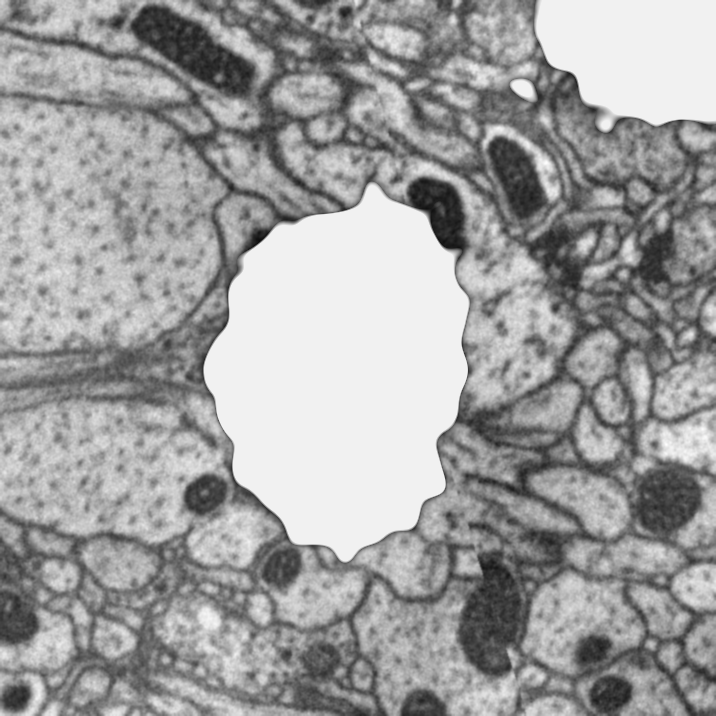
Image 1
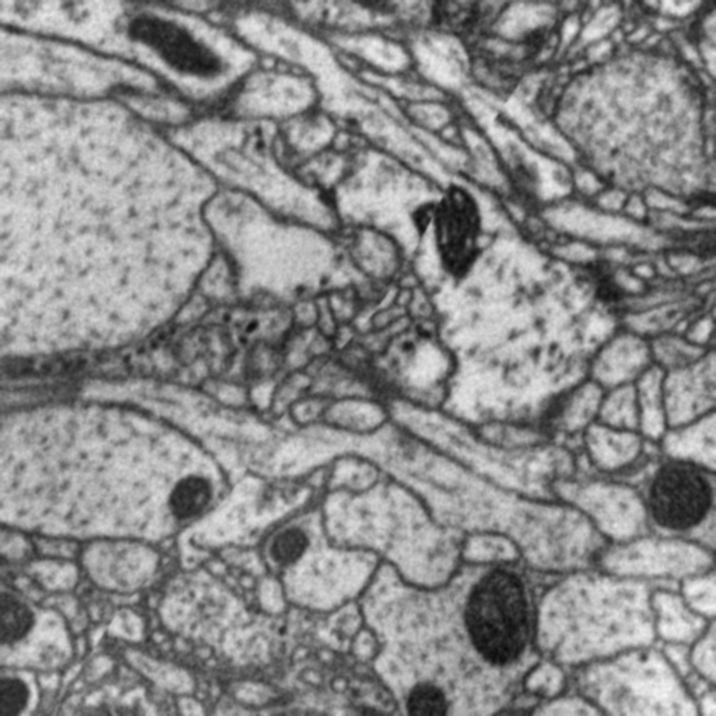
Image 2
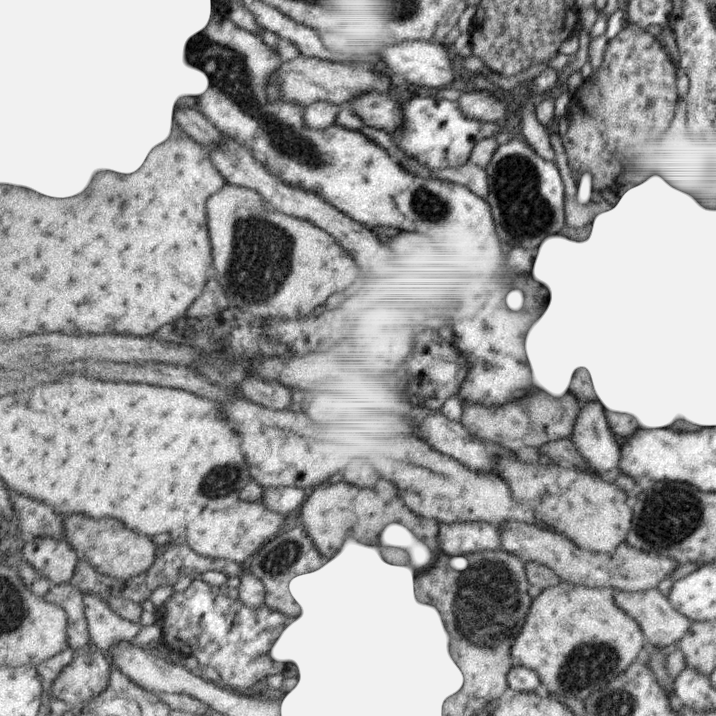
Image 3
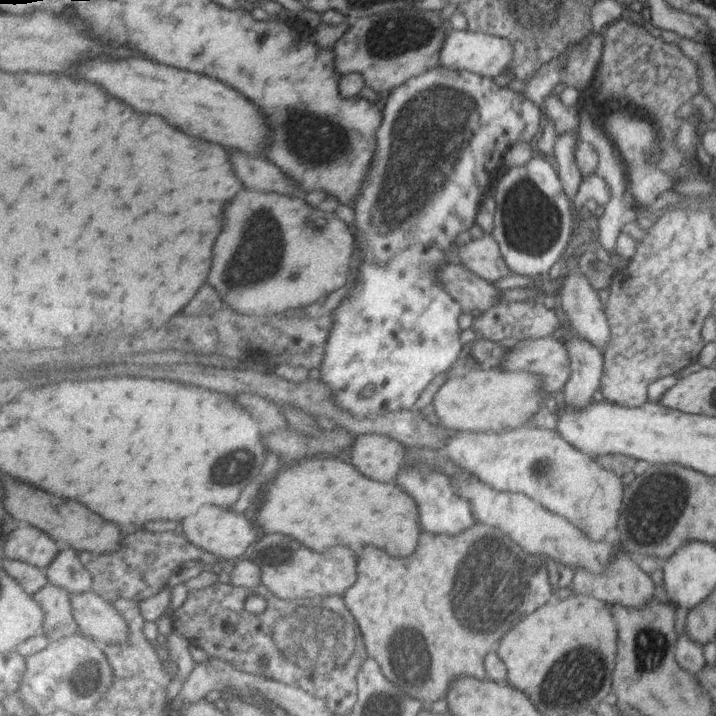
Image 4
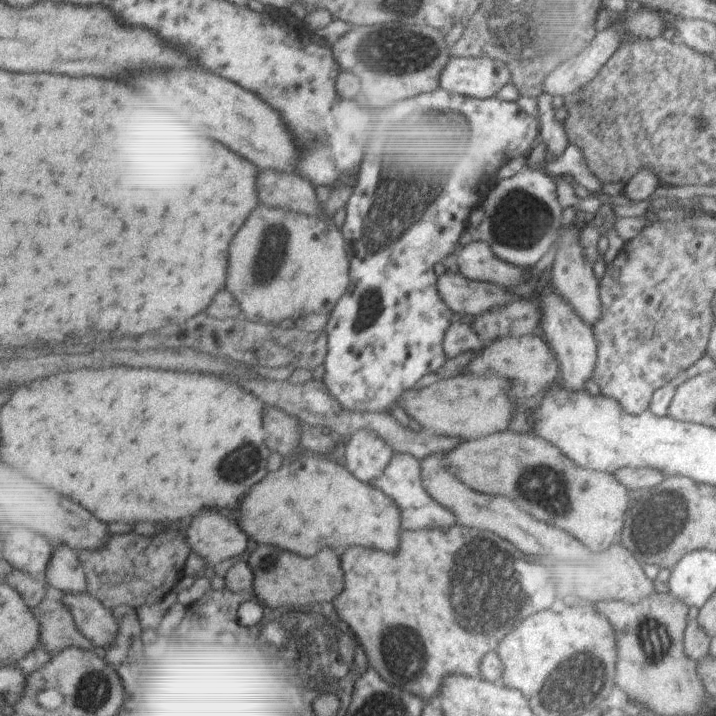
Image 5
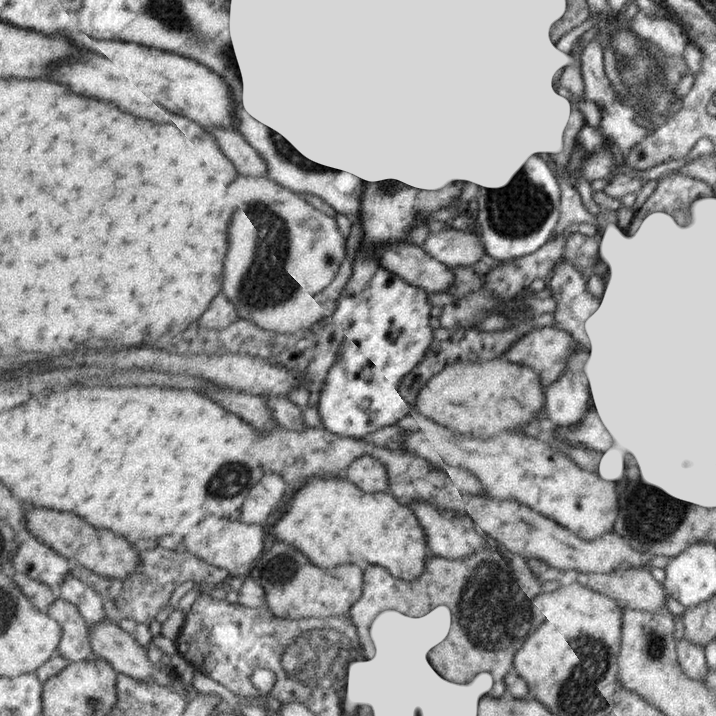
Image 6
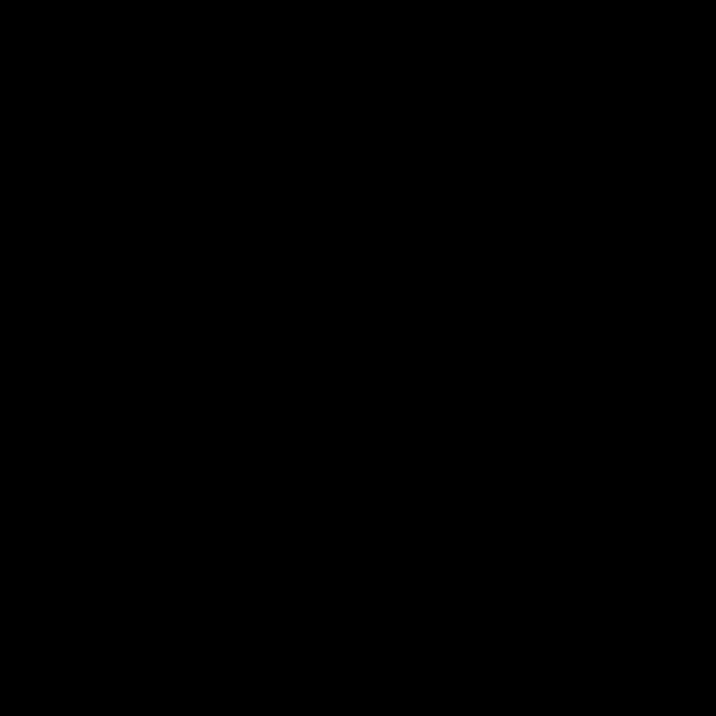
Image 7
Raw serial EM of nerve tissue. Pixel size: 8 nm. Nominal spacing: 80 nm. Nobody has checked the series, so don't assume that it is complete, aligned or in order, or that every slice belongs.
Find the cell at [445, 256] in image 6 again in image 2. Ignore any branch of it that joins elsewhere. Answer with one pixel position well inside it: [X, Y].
[376, 255]

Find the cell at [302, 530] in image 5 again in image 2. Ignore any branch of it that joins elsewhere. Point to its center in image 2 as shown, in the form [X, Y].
[393, 520]

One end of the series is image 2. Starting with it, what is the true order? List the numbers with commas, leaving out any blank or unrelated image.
2, 1, 3, 6, 4, 5

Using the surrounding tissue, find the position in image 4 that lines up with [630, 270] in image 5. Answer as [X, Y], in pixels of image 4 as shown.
[630, 286]

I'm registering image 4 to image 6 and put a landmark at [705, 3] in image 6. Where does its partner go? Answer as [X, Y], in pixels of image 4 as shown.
[709, 9]

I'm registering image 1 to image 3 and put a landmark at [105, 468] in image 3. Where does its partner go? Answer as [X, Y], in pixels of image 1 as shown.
[98, 484]

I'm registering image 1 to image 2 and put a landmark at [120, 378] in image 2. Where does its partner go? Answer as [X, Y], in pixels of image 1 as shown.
[130, 378]

